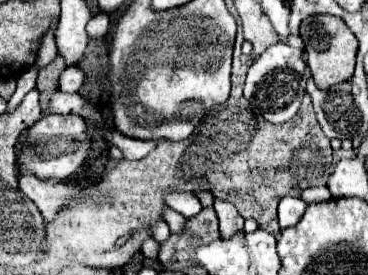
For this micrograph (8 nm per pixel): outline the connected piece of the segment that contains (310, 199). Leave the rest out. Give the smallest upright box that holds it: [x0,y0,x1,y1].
[302,187,332,203]

